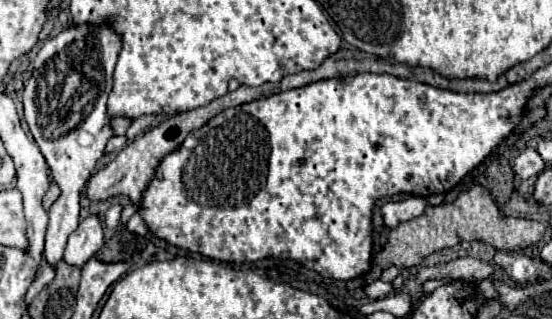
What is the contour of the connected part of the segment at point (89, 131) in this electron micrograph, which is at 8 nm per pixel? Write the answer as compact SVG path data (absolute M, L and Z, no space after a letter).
M109 24L67 26L57 36L49 38L43 44L33 62L33 74L23 90L25 120L51 168L53 180L61 188L61 196L49 208L49 226L45 236L45 258L51 266L55 266L63 258L63 248L67 244L67 238L79 226L79 192L89 180L97 160L103 156L107 140L113 136L111 116L107 114L107 98L111 92L113 68L119 52L121 52L121 36L113 30L113 26Z

